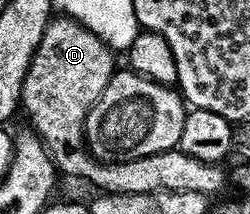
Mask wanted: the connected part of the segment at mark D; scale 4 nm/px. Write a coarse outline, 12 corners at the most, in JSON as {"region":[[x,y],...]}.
{"region":[[72,17],[49,21],[20,106],[61,175],[107,195],[216,198],[223,163],[179,147],[98,160],[88,112],[114,52]]}

